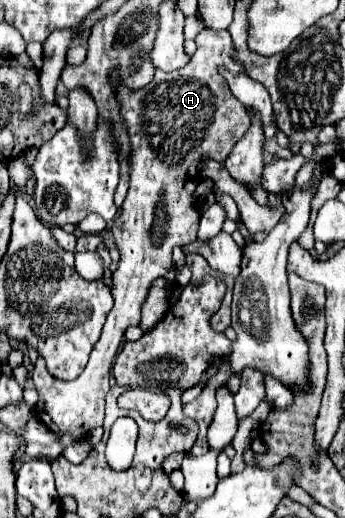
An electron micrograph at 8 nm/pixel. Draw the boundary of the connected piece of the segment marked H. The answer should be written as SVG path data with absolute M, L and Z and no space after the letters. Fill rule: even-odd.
M201 30L195 38L197 52L177 72L155 70L155 78L143 92L133 92L113 78L117 96L121 100L121 116L127 122L129 138L133 144L133 172L129 180L129 192L121 206L119 218L113 222L111 232L115 234L121 260L117 270L111 274L111 294L115 306L107 316L103 334L93 348L85 370L71 382L57 380L45 368L41 356L33 368L33 382L39 394L35 416L43 420L49 430L57 436L71 434L75 440L83 440L93 428L103 422L107 380L119 350L125 330L141 322L141 308L149 294L151 284L157 278L167 282L167 302L175 290L175 272L171 270L171 252L177 244L191 244L197 240L199 212L193 204L193 192L199 184L199 158L207 154L211 158L227 158L233 144L249 128L249 116L245 106L231 94L227 82L219 76L217 68L225 66L235 74L245 74L241 64L231 56L233 42L227 30L213 32ZM71 390L75 398L71 402Z

